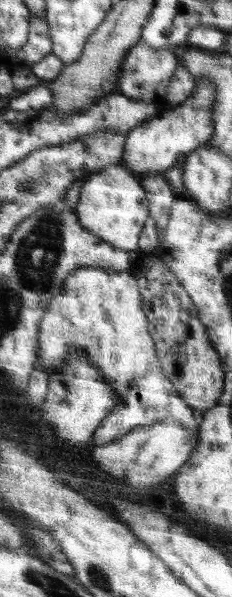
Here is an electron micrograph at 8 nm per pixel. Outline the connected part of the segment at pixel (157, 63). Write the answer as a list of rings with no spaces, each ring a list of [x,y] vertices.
[[[138,42],[133,48],[130,48],[125,64],[122,64],[116,92],[134,101],[156,104],[158,100],[165,99],[168,94],[169,82],[172,82],[177,68],[178,58],[175,54],[175,47],[155,49],[144,42]]]

